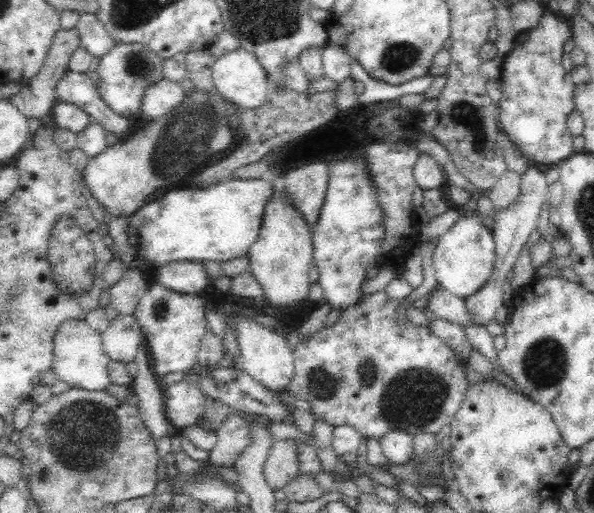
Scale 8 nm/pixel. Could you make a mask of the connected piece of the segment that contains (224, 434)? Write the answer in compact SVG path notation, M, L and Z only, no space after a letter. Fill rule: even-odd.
M234 410L220 424L216 434L217 441L214 448L209 450L207 461L220 467L231 466L249 443L249 423Z

